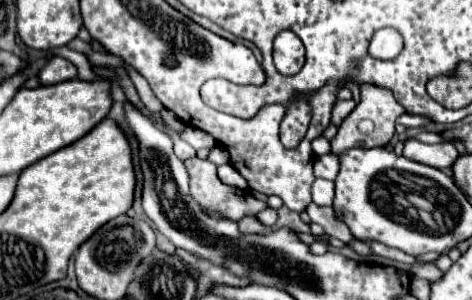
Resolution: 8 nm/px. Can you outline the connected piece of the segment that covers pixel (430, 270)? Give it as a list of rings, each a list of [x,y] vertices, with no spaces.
[[[423,264],[423,266],[413,266],[409,272],[413,278],[425,278],[429,282],[439,282],[439,278],[443,278],[443,272],[433,264]]]

